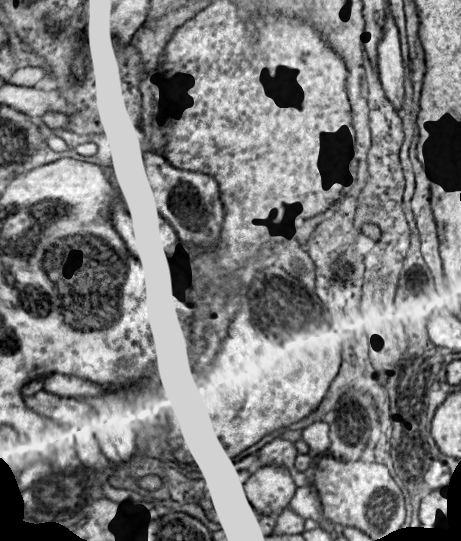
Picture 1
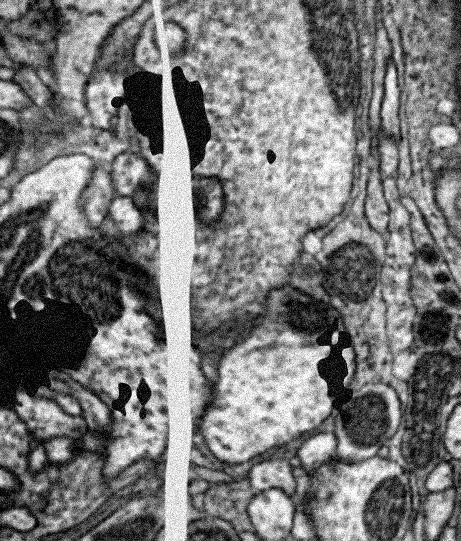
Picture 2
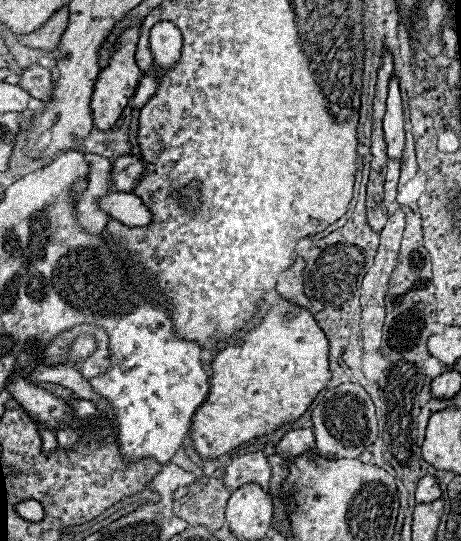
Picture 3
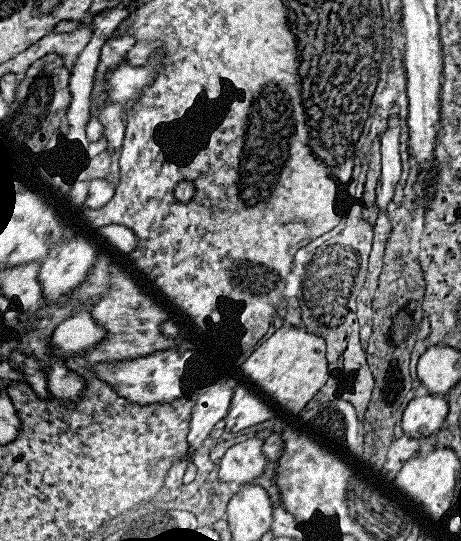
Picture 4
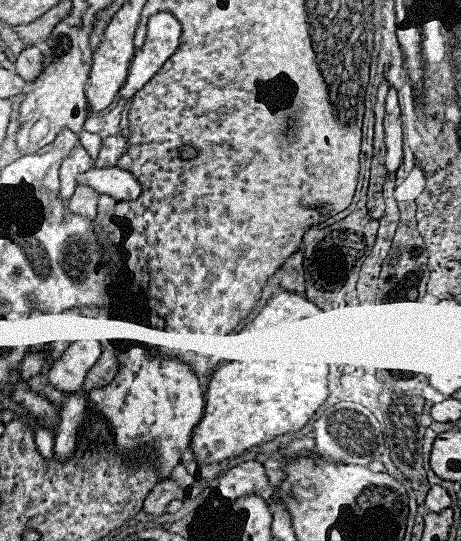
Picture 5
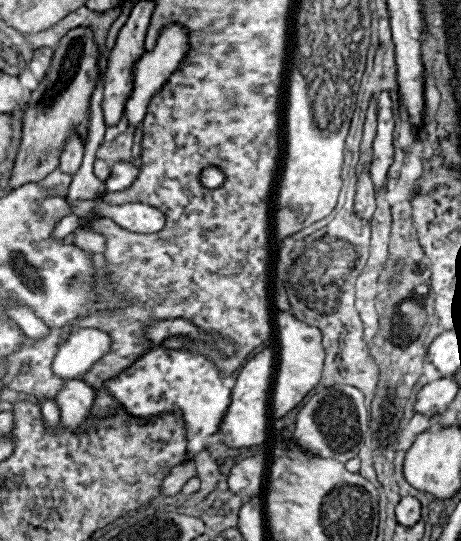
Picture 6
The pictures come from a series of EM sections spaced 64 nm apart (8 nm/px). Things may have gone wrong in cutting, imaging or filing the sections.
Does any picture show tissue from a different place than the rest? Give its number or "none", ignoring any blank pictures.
none

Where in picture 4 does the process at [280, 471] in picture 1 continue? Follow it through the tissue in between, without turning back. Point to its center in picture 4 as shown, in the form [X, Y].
[250, 514]

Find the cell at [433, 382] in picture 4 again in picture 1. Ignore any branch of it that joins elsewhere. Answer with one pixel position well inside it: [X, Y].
[445, 331]

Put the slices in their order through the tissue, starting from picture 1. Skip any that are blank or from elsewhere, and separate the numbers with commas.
1, 2, 3, 5, 6, 4

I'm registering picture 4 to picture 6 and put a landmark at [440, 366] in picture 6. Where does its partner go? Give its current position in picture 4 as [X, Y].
[427, 380]

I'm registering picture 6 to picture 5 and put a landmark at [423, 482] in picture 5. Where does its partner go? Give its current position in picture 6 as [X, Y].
[394, 488]

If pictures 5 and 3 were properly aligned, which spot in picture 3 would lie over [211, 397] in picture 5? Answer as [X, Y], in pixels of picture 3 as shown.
[216, 384]

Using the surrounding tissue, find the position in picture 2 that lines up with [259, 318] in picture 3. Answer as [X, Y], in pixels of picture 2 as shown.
[273, 324]

